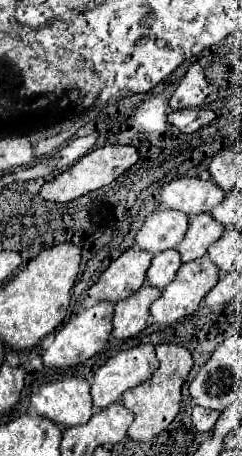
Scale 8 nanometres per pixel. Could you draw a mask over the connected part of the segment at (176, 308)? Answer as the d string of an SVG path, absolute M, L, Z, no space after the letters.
M207 256L181 264L175 280L161 292L155 304L151 304L151 316L157 324L169 326L179 318L193 314L217 280L219 270Z

